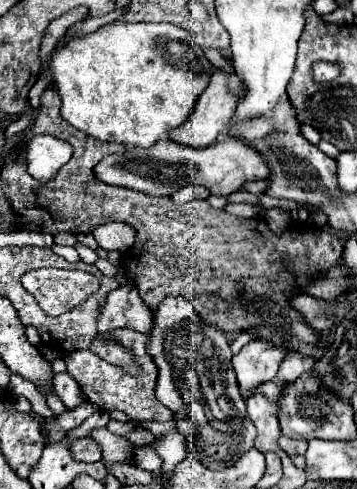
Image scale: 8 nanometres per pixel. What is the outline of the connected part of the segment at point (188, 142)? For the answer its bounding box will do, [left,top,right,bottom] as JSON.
[174,70,242,148]

